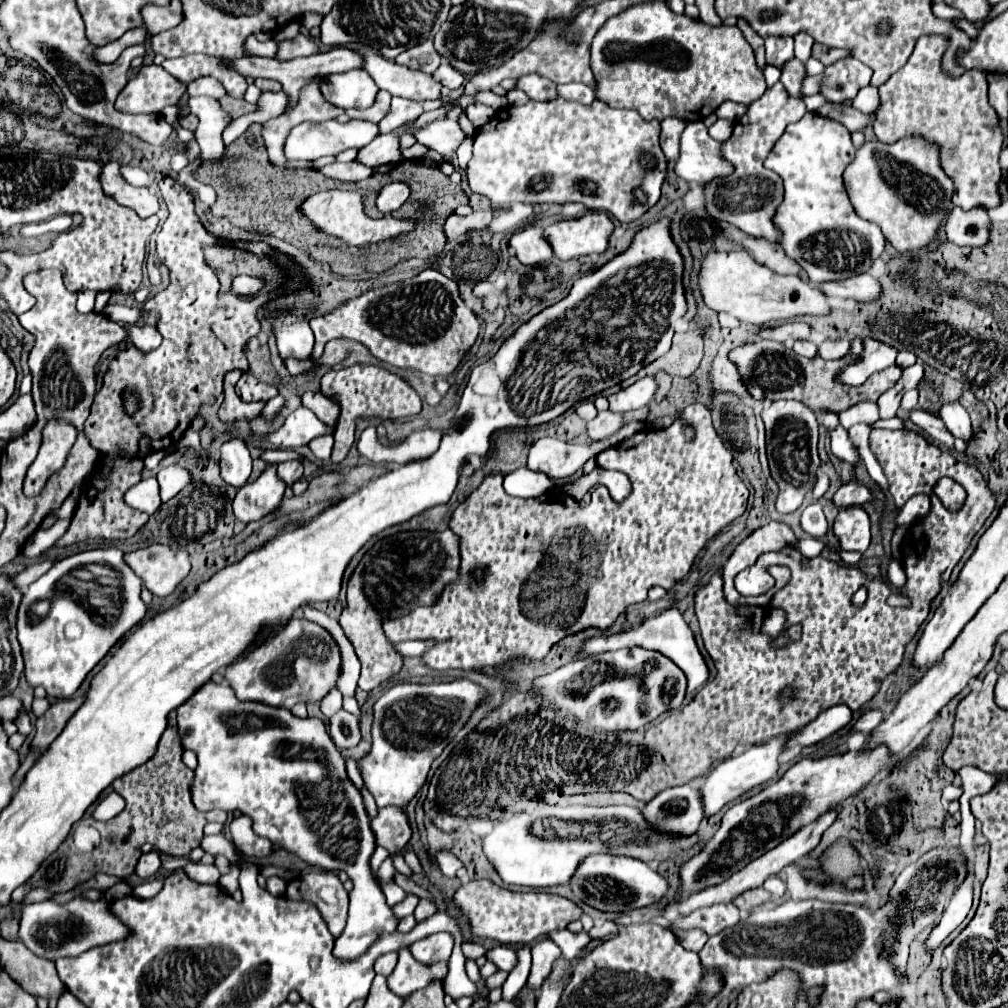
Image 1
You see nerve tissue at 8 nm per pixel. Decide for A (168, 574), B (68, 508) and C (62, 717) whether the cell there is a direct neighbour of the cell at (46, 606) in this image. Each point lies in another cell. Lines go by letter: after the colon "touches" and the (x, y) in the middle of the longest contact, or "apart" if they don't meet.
A: touches (132, 570)
B: apart
C: touches (61, 698)

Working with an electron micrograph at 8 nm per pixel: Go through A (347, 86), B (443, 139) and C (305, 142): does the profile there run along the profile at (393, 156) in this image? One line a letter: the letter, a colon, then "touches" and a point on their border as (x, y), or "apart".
A: apart
B: touches (428, 122)
C: touches (370, 143)

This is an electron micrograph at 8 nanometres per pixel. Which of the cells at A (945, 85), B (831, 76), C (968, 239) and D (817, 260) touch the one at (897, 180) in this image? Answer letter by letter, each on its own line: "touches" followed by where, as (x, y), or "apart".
A: touches (938, 158)
B: apart
C: touches (944, 217)
D: touches (851, 202)

